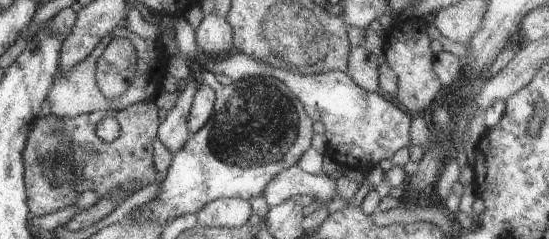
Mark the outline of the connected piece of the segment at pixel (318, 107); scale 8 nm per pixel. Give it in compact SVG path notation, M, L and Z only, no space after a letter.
M235 50L229 53L227 57L209 57L201 55L201 68L207 68L216 74L228 75L234 82L259 76L273 76L281 80L293 92L297 99L302 103L306 114L315 121L321 121L325 125L327 137L326 151L327 155L333 162L342 166L346 172L365 171L372 169L383 159L391 159L402 147L410 147L409 128L411 125L412 115L405 110L401 110L399 105L387 101L383 95L379 93L367 91L359 87L343 70L331 70L321 72L311 76L299 75L294 71L281 70L264 64L254 56L248 56L243 52Z

